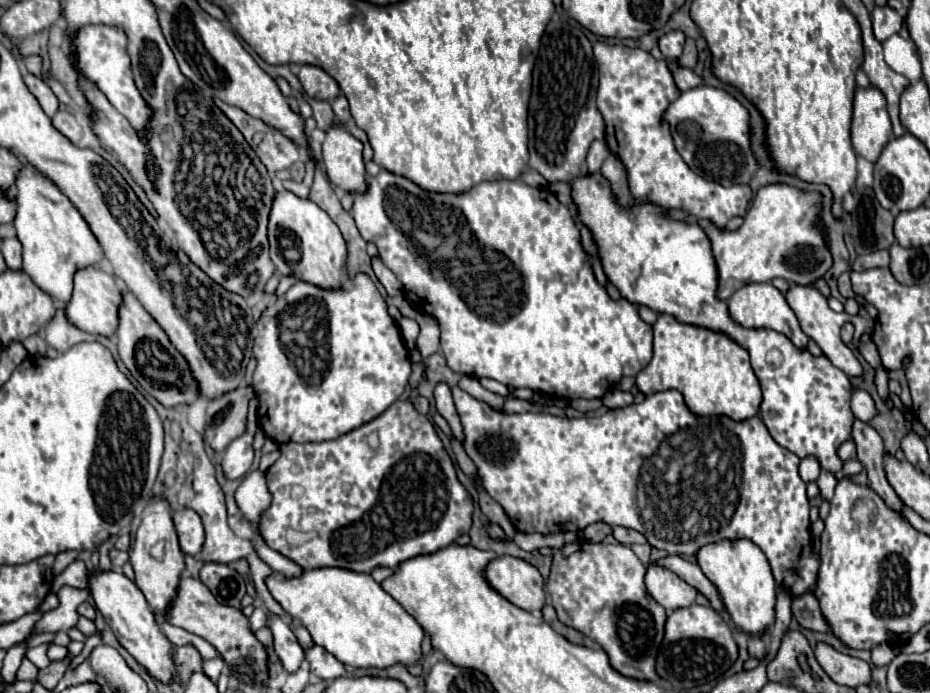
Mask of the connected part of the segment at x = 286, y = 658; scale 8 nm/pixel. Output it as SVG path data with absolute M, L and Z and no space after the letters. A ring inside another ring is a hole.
M273 613L267 615L267 627L271 629L273 647L275 647L279 661L283 663L283 667L289 673L293 673L295 669L299 669L301 659L303 659L303 649L297 641L295 633L291 631L291 627L279 615L273 615Z

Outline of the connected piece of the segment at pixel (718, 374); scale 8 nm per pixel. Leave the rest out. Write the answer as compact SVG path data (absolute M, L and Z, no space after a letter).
M659 315L653 331L653 359L635 377L641 393L679 389L687 407L701 417L727 415L735 421L745 421L759 413L761 389L743 347L723 333L679 323L671 315Z

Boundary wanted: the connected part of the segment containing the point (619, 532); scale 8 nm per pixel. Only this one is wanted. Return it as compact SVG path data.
M615 527L613 529L613 537L623 543L623 545L631 545L631 543L647 543L647 539L639 533L639 531L633 531L633 529L627 529L627 527Z

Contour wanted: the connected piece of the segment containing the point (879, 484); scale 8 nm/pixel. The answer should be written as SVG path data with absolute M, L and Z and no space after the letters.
M855 419L853 441L857 445L857 459L865 465L865 469L869 473L869 487L873 491L877 491L891 509L901 511L903 503L897 497L897 493L893 491L893 487L889 485L887 477L885 477L885 469L883 469L883 439L879 437L879 433L875 429L871 429L867 423Z

